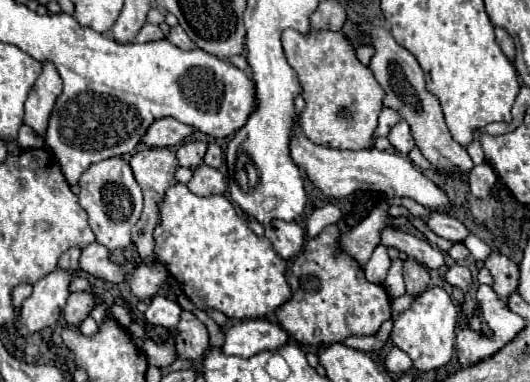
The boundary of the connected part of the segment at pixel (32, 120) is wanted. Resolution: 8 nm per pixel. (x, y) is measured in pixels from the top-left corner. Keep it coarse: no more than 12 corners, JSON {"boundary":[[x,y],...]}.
{"boundary":[[53,62],[43,70],[25,102],[25,124],[45,132],[63,90]]}

